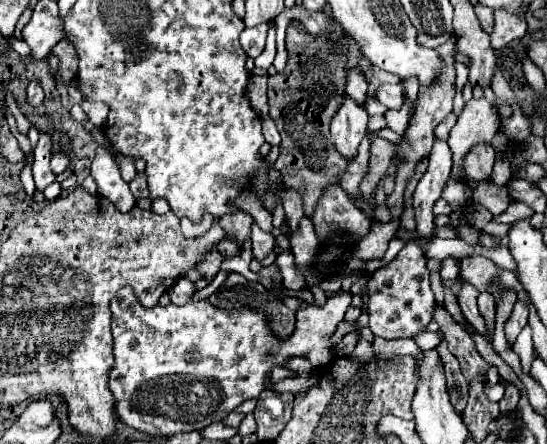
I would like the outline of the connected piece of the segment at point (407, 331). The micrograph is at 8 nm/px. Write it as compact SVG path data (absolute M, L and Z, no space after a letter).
M407 241L397 257L367 280L369 327L383 339L412 338L433 319L435 295L429 287L427 258L419 245Z

